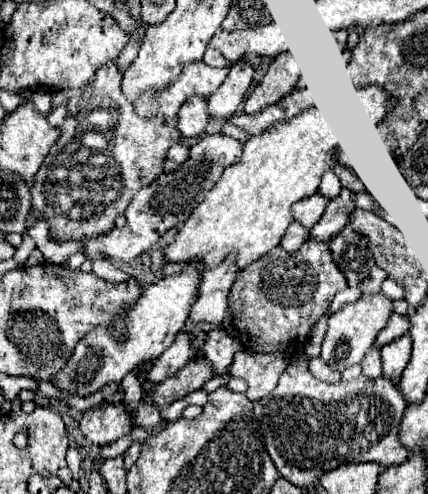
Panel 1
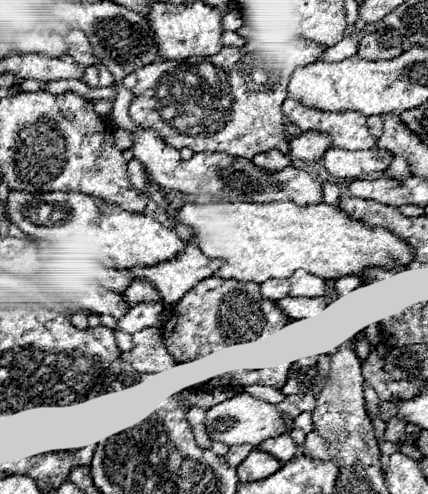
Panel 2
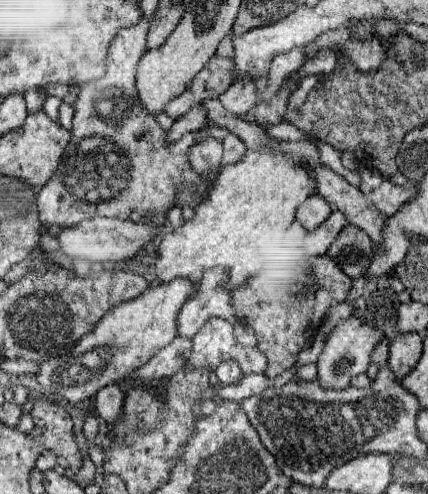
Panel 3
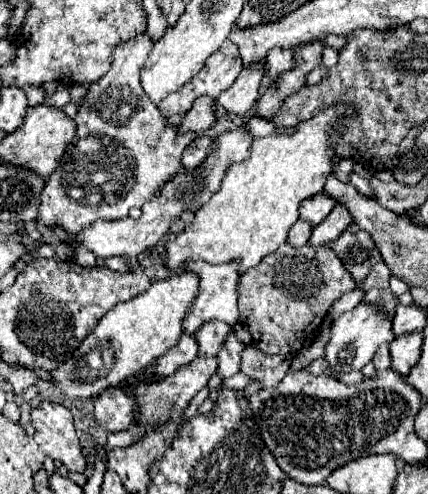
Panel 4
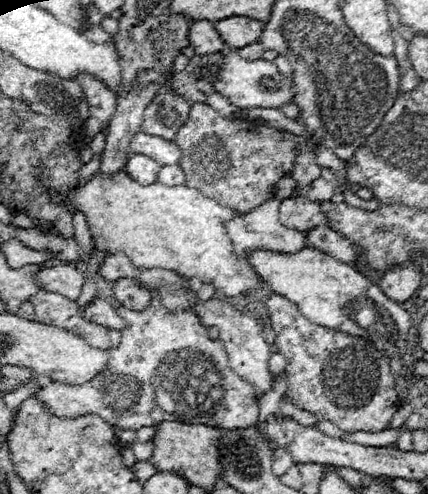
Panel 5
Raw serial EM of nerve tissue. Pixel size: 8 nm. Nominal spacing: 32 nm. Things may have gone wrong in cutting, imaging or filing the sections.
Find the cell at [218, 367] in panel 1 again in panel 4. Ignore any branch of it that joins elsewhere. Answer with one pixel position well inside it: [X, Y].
[229, 360]

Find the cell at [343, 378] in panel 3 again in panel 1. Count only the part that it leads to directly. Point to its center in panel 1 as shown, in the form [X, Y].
[351, 333]

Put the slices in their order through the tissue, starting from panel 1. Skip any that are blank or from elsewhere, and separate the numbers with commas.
1, 2, 4, 5, 3

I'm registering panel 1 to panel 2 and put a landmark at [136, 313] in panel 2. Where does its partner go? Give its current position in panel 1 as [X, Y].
[215, 358]

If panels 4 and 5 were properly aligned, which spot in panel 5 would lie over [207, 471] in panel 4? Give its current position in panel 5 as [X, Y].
[424, 169]

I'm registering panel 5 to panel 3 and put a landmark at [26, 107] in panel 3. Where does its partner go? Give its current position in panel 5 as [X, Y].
[156, 474]

